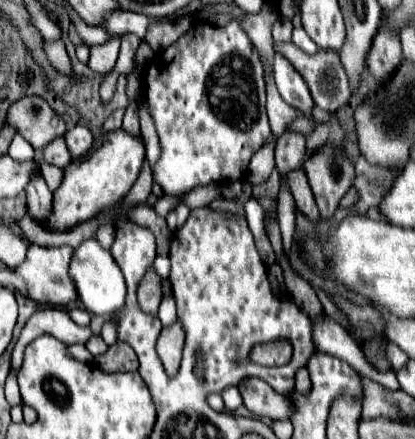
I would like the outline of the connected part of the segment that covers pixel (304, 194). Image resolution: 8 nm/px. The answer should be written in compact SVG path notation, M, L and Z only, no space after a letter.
M301 168L297 170L291 170L289 174L285 174L285 180L287 180L287 186L293 194L293 200L295 200L295 206L311 218L311 222L315 224L317 218L319 218L319 208L315 204L315 196L311 192L311 186L307 182L307 176Z

